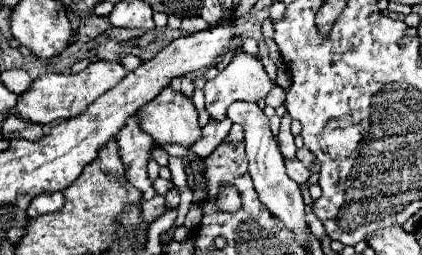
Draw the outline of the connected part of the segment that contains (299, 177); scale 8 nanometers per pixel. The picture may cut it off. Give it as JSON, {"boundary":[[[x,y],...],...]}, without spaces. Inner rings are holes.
{"boundary":[[[295,158],[295,160],[287,160],[285,166],[287,166],[287,174],[289,174],[299,186],[303,186],[303,184],[309,180],[309,176],[311,176],[309,168],[305,168],[297,158]]]}

